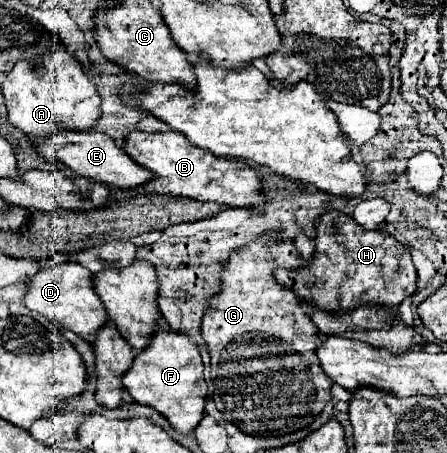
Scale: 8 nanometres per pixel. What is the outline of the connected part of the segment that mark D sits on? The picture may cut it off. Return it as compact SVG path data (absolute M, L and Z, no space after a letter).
M64 262L54 268L42 268L28 282L28 294L24 298L24 304L30 310L44 314L46 318L60 322L64 328L72 330L80 338L92 342L98 328L102 328L102 324L108 322L106 308L100 302L100 296L94 292L92 280L94 280L94 274L78 262Z

